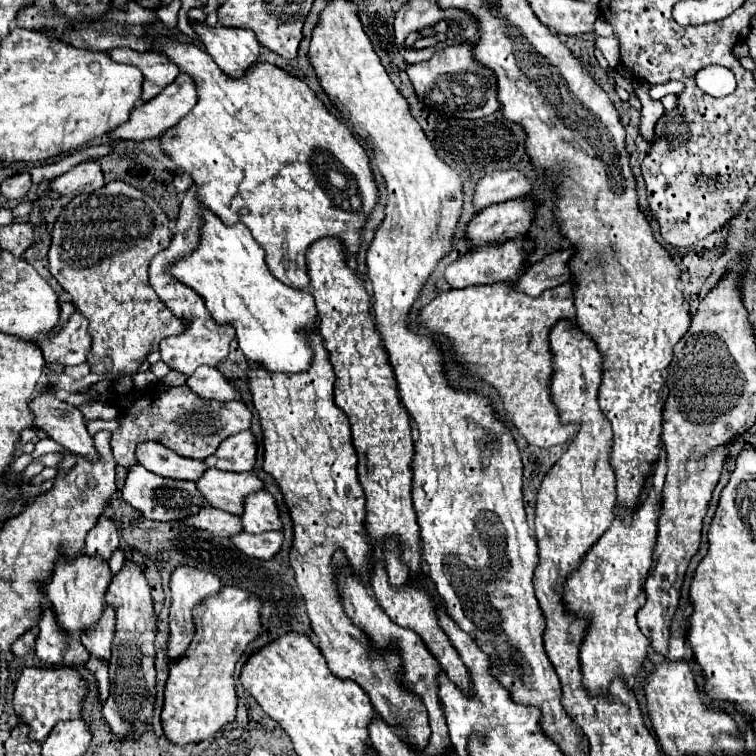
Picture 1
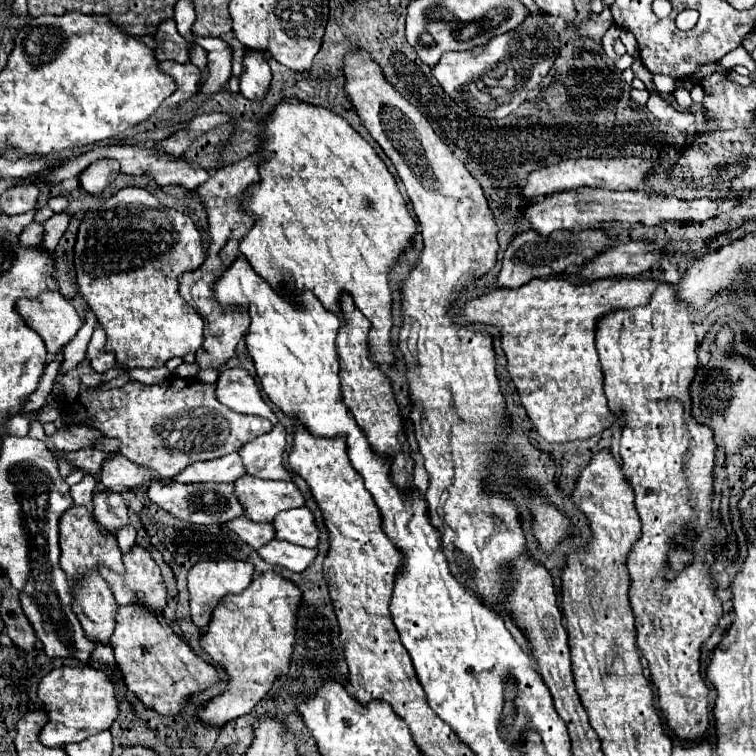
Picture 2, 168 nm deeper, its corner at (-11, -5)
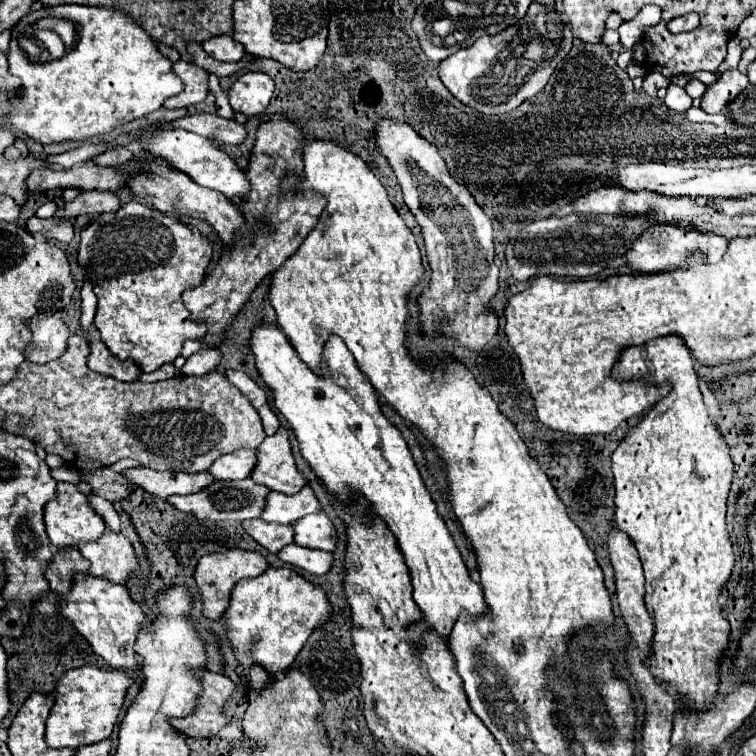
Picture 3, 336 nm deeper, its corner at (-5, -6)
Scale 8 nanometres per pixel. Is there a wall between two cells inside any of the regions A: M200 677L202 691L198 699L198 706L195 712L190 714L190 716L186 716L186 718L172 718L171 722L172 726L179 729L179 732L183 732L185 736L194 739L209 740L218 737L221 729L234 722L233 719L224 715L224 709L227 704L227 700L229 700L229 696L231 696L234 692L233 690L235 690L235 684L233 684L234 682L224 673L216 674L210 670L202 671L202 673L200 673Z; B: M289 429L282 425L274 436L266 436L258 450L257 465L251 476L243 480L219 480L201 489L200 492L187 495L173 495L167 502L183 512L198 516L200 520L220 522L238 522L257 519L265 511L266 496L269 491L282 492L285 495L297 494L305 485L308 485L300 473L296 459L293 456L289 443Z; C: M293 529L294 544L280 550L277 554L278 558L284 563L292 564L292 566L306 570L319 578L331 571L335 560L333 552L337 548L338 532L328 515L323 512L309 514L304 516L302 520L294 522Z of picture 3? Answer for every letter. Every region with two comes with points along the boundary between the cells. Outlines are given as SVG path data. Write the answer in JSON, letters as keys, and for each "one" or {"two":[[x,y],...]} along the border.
{"A":"one","B":{"two":[[249,477],[265,485],[270,490]]},"C":{"two":[[294,543],[313,548],[332,553]]}}

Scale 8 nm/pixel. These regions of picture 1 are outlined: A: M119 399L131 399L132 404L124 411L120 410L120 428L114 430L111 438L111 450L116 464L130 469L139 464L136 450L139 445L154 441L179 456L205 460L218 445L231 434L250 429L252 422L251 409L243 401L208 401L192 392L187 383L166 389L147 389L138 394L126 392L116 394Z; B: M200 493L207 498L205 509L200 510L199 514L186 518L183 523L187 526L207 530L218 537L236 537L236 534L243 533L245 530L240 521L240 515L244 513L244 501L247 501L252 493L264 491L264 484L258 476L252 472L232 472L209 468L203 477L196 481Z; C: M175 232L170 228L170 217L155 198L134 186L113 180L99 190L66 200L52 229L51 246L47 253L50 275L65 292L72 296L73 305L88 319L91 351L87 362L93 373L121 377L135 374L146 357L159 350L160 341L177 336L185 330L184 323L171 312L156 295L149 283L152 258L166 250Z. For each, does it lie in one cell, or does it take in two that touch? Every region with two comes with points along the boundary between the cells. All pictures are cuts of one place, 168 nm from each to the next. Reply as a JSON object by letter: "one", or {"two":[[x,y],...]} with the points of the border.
{"A":"one","B":{"two":[[207,505],[218,507],[238,517]]},"C":"one"}

